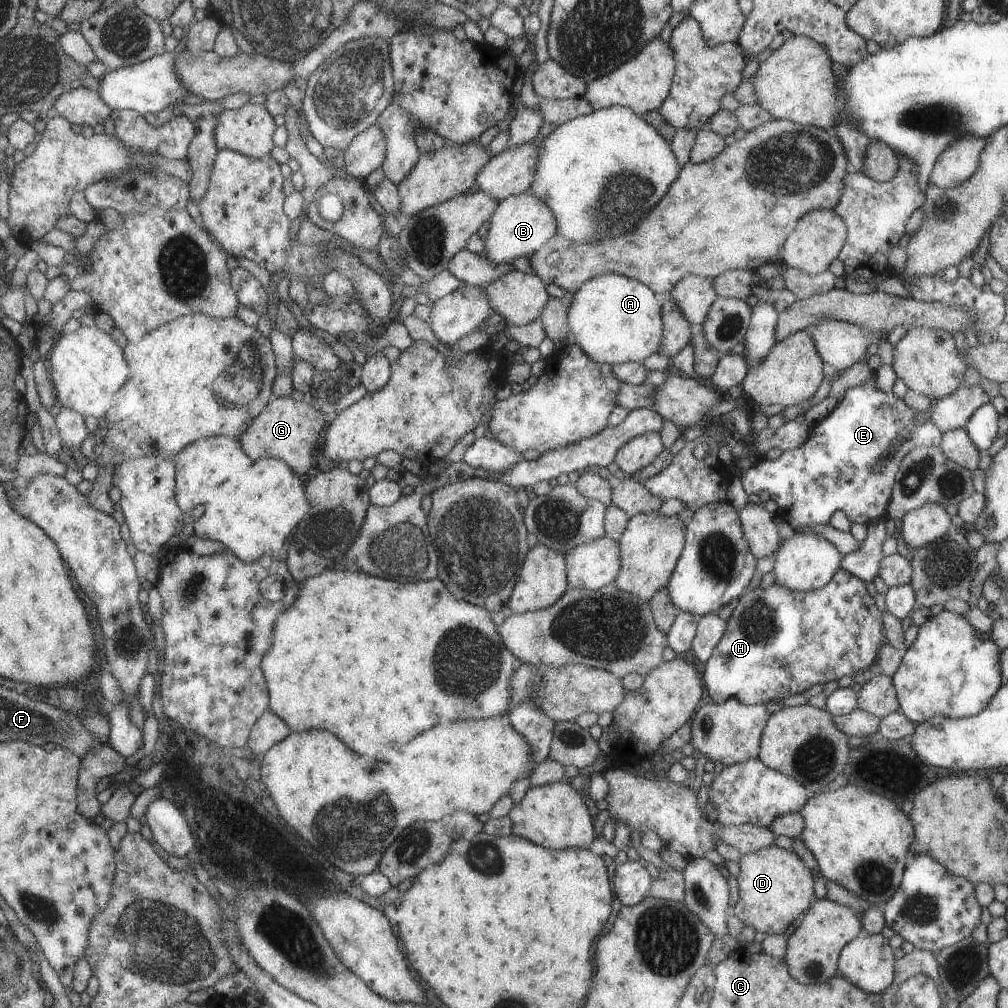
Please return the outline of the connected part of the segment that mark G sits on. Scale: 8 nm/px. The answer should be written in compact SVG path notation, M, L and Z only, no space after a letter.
M290 396L273 397L268 400L264 410L249 422L245 436L238 438L239 443L253 461L275 457L283 459L298 475L305 474L313 462L315 442L325 424L325 409L315 410L308 402L295 402Z

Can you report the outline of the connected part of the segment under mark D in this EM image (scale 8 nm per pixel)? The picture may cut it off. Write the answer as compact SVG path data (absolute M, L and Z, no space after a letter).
M774 844L746 855L738 862L738 899L730 912L744 926L768 935L785 935L785 928L803 916L813 895L813 876L793 851Z

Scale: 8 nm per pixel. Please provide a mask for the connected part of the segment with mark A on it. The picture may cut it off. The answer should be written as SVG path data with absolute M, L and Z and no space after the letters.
M607 273L581 283L571 294L571 300L566 316L569 341L580 345L591 360L610 366L629 361L641 363L647 356L660 352L663 336L661 299L648 285Z

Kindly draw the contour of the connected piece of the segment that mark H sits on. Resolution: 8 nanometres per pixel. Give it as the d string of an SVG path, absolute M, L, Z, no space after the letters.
M839 568L825 583L823 587L810 591L792 591L788 588L775 585L774 582L767 588L756 587L748 589L742 593L737 605L733 608L729 618L726 620L726 629L719 642L713 647L711 656L704 662L703 673L705 692L717 703L727 699L735 699L746 705L763 704L771 699L782 699L793 694L799 694L813 684L825 684L829 680L839 680L841 676L853 676L857 670L867 669L869 664L873 664L877 650L881 646L881 616L879 610L875 608L875 602L871 596L867 596L867 590L863 582L855 575L848 573L845 569Z

